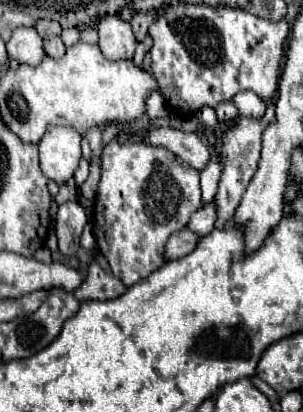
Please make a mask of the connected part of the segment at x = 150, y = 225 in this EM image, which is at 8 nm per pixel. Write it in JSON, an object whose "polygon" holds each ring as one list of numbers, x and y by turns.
{"polygon":[[112,140,102,150,100,162,100,182,94,206,94,238,100,252,106,256,112,274,124,282,124,286,132,286,144,280,148,274,158,270,164,264,164,244,172,232,182,230,190,216,202,208,200,202,200,174,192,170,186,162,180,162,176,154,164,150,160,146,148,144,118,144]]}

